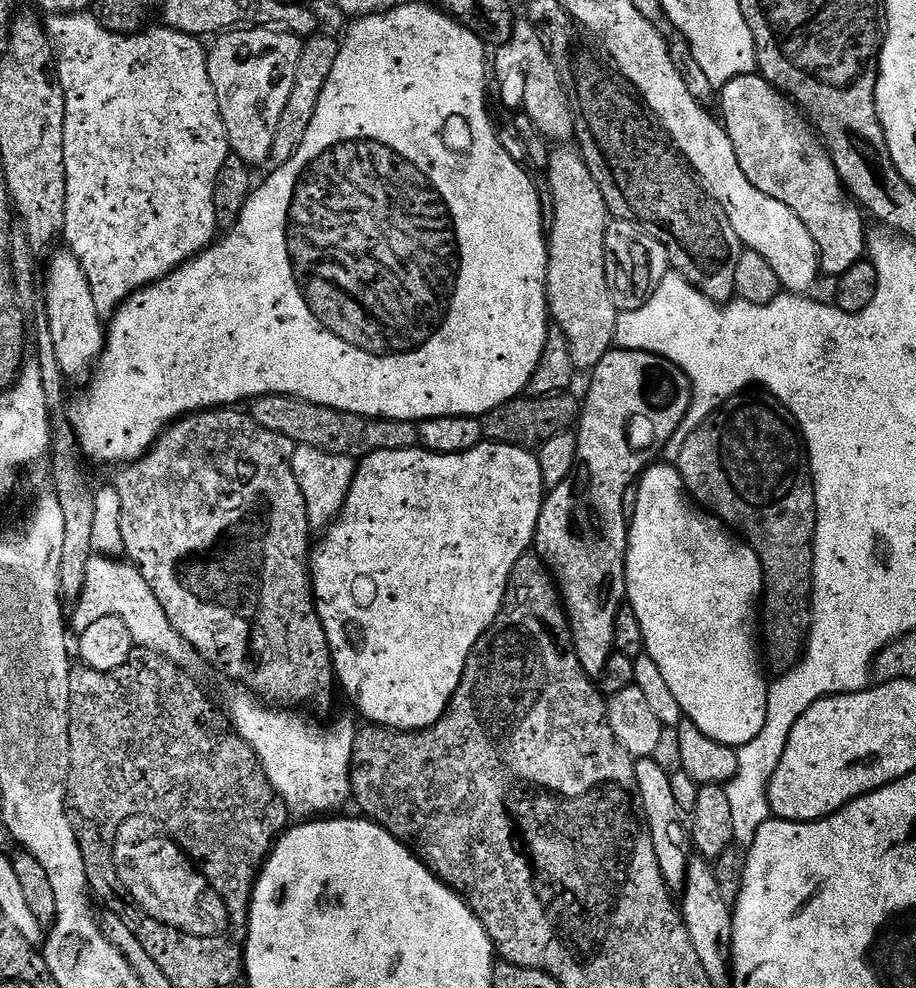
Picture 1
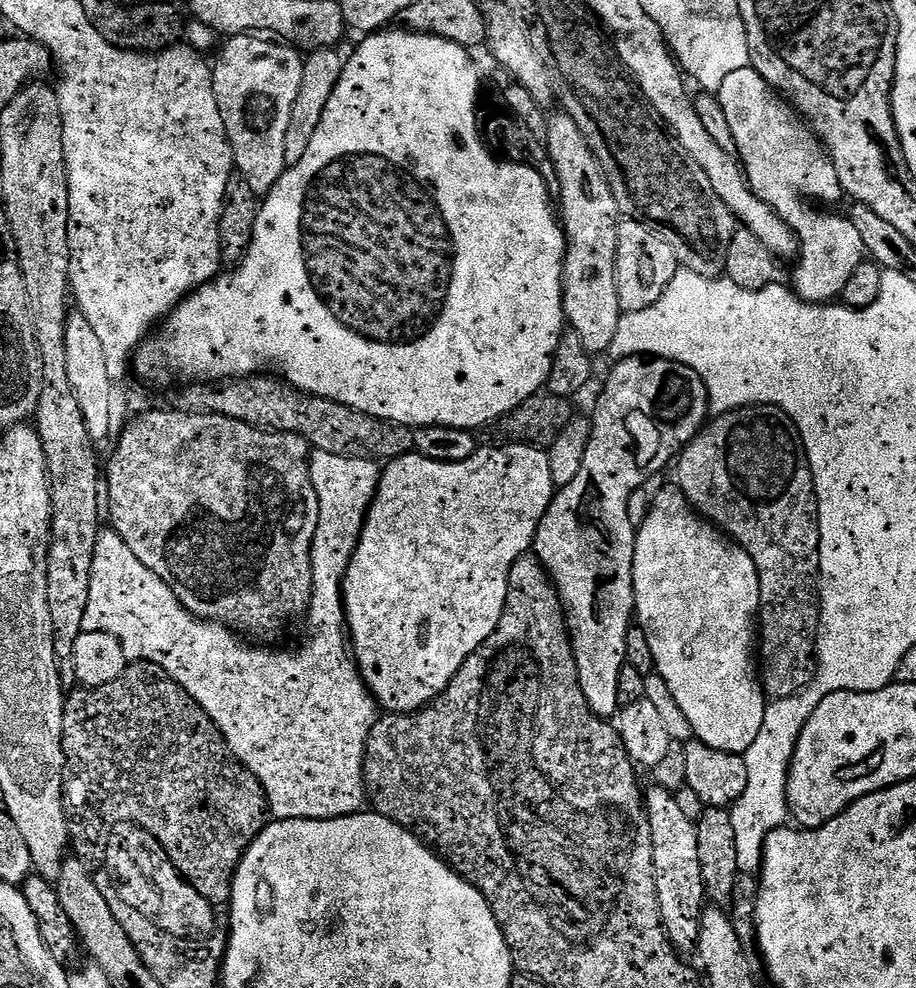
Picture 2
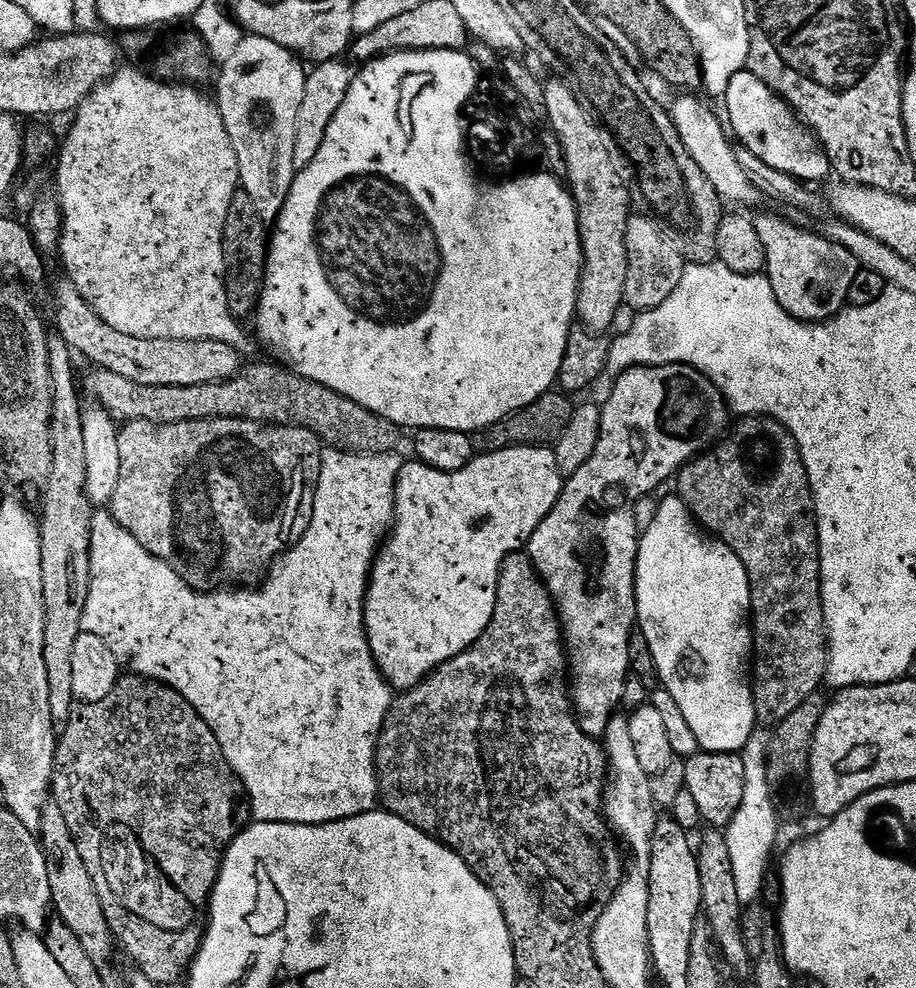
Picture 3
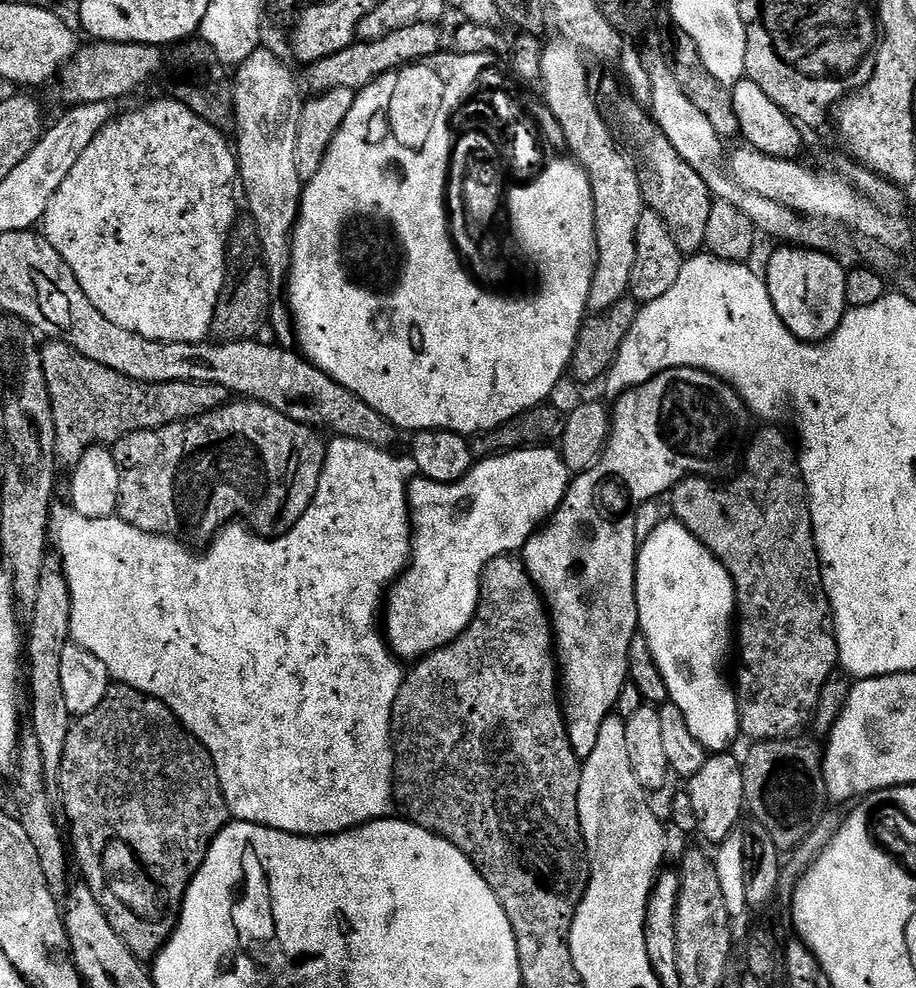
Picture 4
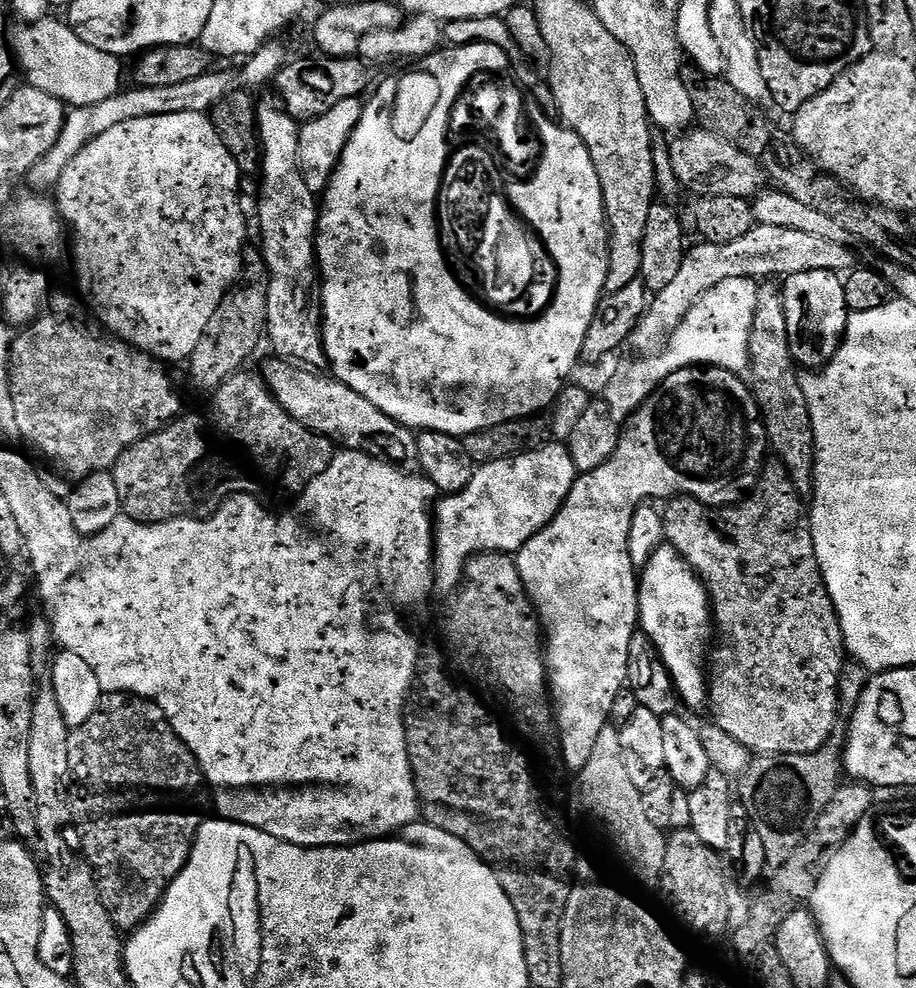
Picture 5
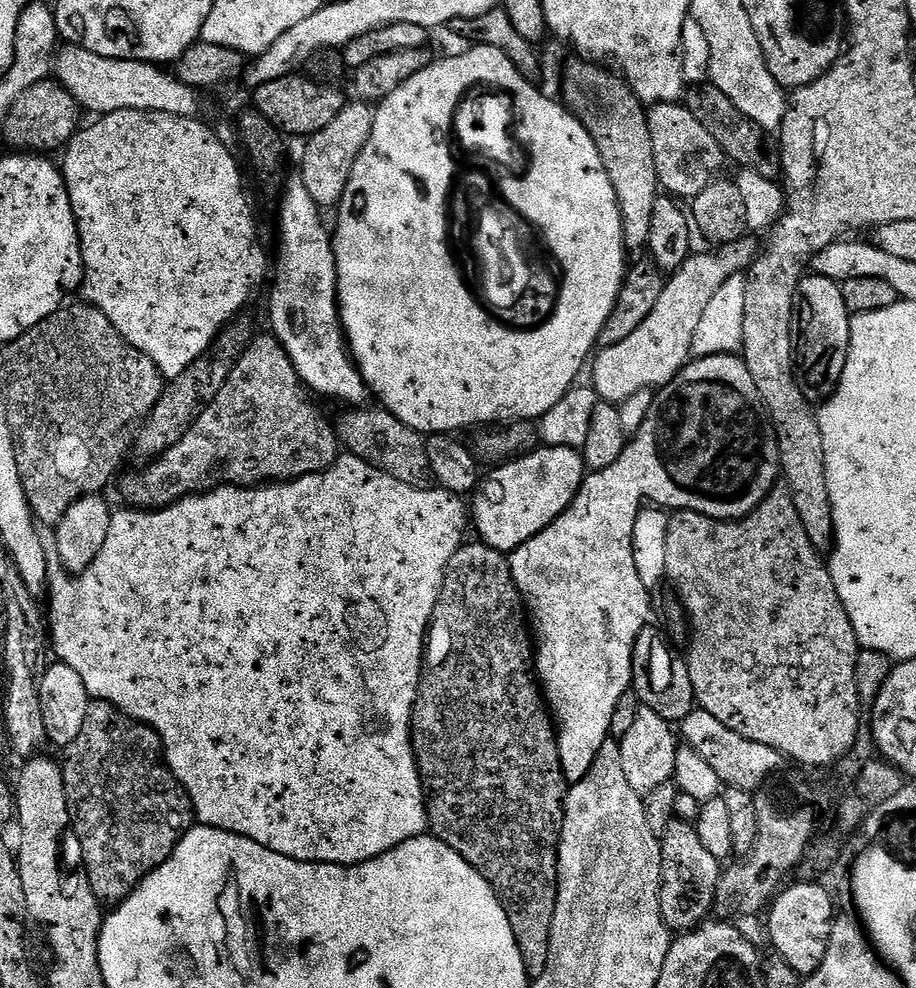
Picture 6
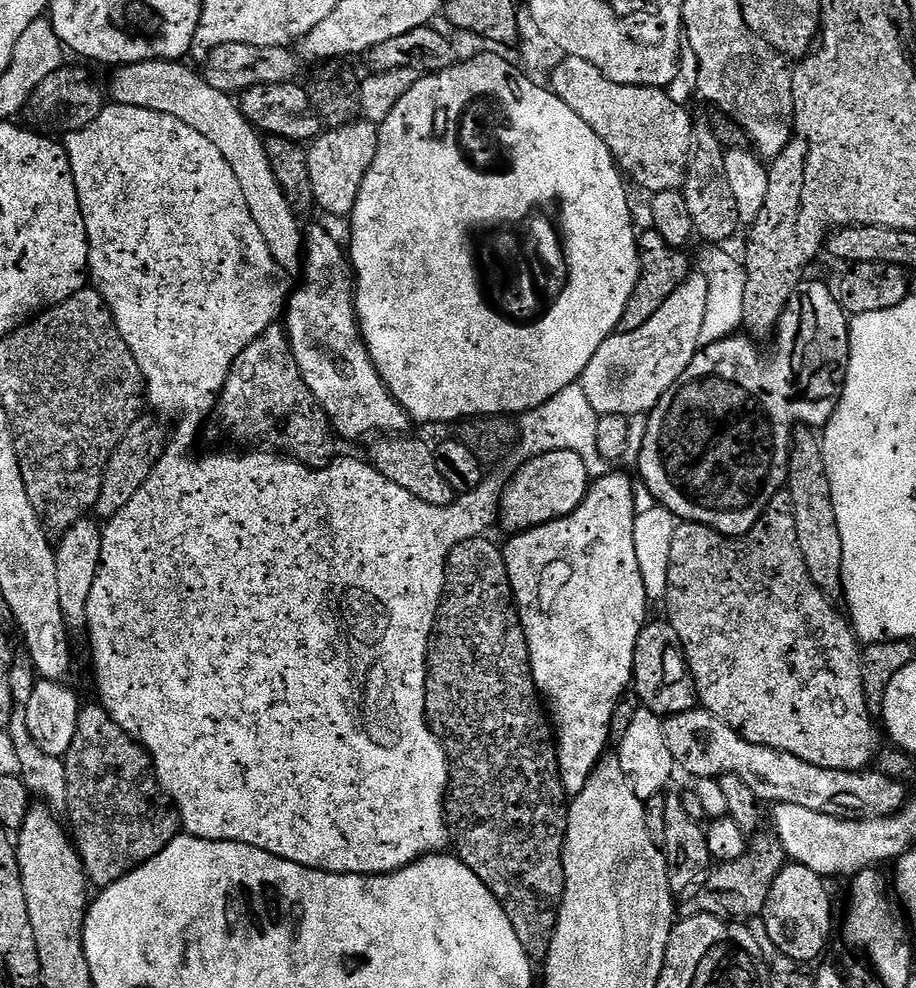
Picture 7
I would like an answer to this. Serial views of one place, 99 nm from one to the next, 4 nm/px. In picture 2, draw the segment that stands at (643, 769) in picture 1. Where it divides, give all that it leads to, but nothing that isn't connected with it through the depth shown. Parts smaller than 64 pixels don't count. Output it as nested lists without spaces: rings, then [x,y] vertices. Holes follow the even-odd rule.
[[[649,787],[643,793],[644,809],[650,822],[652,839],[653,872],[656,874],[656,897],[660,907],[660,917],[664,923],[664,932],[668,941],[674,945],[677,953],[695,953],[700,933],[700,914],[706,907],[702,866],[698,866],[698,834],[696,821],[686,818],[678,807],[676,793]]]

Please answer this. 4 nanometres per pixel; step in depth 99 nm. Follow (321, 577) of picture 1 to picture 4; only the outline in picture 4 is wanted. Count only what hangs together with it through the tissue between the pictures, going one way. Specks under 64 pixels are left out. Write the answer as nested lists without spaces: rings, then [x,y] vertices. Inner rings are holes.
[[[541,446],[538,448],[521,448],[514,452],[506,452],[499,456],[490,456],[473,463],[472,468],[461,480],[453,484],[443,484],[417,478],[408,486],[408,511],[412,518],[412,558],[407,568],[404,569],[399,580],[392,585],[386,596],[386,603],[382,608],[382,628],[386,633],[388,647],[401,661],[415,662],[422,656],[429,656],[431,652],[438,648],[443,648],[445,644],[457,640],[465,630],[472,625],[472,620],[476,616],[476,611],[480,605],[480,585],[484,582],[484,571],[486,566],[494,558],[505,554],[516,554],[524,547],[524,543],[537,532],[537,530],[556,513],[556,508],[563,502],[564,496],[568,493],[570,483],[570,473],[564,460],[560,457],[559,451],[552,446]]]

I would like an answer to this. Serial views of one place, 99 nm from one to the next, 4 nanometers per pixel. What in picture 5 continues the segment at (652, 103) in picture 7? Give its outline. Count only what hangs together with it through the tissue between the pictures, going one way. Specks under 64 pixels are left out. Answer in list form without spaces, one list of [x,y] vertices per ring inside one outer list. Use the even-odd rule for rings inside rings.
[[[703,130],[692,131],[685,131],[673,139],[677,140],[668,152],[668,160],[672,163],[672,172],[676,175],[677,182],[682,187],[689,188],[693,197],[729,196],[751,201],[765,191],[769,177],[765,165],[757,157],[738,150],[738,146],[730,146],[730,142],[714,134]]]

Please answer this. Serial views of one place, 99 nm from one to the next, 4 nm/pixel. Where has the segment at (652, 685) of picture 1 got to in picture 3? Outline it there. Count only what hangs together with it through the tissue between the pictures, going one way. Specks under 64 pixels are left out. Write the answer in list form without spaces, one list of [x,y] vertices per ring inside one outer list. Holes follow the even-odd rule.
[[[656,691],[651,693],[650,707],[658,710],[658,715],[663,719],[673,753],[677,757],[687,758],[684,786],[698,806],[701,821],[716,830],[727,829],[734,814],[738,814],[738,806],[742,806],[742,793],[746,790],[746,766],[743,755],[735,752],[705,752],[701,750],[698,738],[694,738],[694,730],[690,730],[682,710],[678,710],[678,702],[674,702],[674,698],[669,692]]]

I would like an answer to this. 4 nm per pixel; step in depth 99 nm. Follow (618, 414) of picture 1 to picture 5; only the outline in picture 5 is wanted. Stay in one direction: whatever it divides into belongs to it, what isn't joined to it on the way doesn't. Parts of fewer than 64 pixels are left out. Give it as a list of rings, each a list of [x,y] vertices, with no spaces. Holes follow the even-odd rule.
[[[686,366],[670,378],[666,378],[658,386],[658,390],[645,404],[628,417],[623,425],[620,441],[614,450],[614,454],[598,470],[590,470],[577,475],[574,486],[566,498],[566,502],[558,510],[558,514],[538,534],[534,534],[519,552],[515,553],[514,559],[518,566],[518,574],[522,574],[524,588],[536,607],[536,614],[540,618],[543,639],[546,641],[546,667],[548,670],[548,687],[550,699],[554,709],[554,719],[558,729],[558,747],[563,767],[579,774],[590,762],[590,754],[594,751],[598,734],[610,723],[614,698],[618,698],[620,692],[625,691],[628,679],[628,655],[630,654],[630,642],[632,635],[638,630],[640,618],[640,589],[638,587],[638,568],[632,564],[630,558],[631,542],[631,520],[634,518],[635,510],[645,502],[651,501],[651,496],[692,496],[708,504],[711,508],[726,508],[729,504],[739,504],[751,493],[752,489],[760,483],[760,477],[766,467],[764,455],[769,455],[770,445],[768,443],[768,432],[764,428],[764,422],[760,414],[760,407],[756,405],[756,397],[753,389],[747,383],[744,384],[739,375],[728,372],[724,368],[710,368],[707,366]]]

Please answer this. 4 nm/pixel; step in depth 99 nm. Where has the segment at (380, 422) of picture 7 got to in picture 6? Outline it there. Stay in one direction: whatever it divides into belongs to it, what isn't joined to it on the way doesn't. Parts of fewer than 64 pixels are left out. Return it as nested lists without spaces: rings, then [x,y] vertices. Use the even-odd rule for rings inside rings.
[[[299,174],[289,175],[278,203],[280,253],[274,256],[272,293],[268,296],[271,335],[282,342],[300,381],[317,397],[329,396],[341,400],[344,406],[367,405],[370,389],[348,351],[344,326],[340,323],[336,255],[329,225],[328,228],[324,225],[322,210],[310,198],[310,190],[306,190]]]

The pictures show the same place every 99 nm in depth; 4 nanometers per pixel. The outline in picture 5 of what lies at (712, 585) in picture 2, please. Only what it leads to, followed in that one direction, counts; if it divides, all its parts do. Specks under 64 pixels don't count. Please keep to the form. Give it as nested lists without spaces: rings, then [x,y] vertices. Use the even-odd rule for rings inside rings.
[[[660,546],[639,573],[638,587],[639,627],[654,642],[660,657],[664,659],[681,701],[692,708],[700,708],[703,704],[705,707],[710,700],[710,676],[706,671],[706,665],[710,660],[708,639],[711,636],[713,639],[714,624],[712,605],[703,580],[675,548]]]

